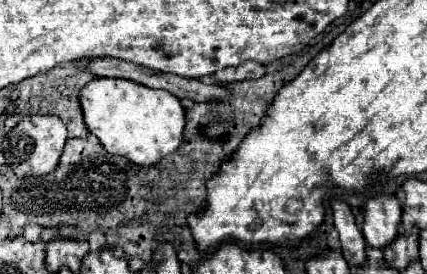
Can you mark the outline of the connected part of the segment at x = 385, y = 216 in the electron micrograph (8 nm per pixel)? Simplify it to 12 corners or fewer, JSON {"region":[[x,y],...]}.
{"region":[[396,195],[364,203],[362,233],[382,249],[400,229],[402,205]]}

